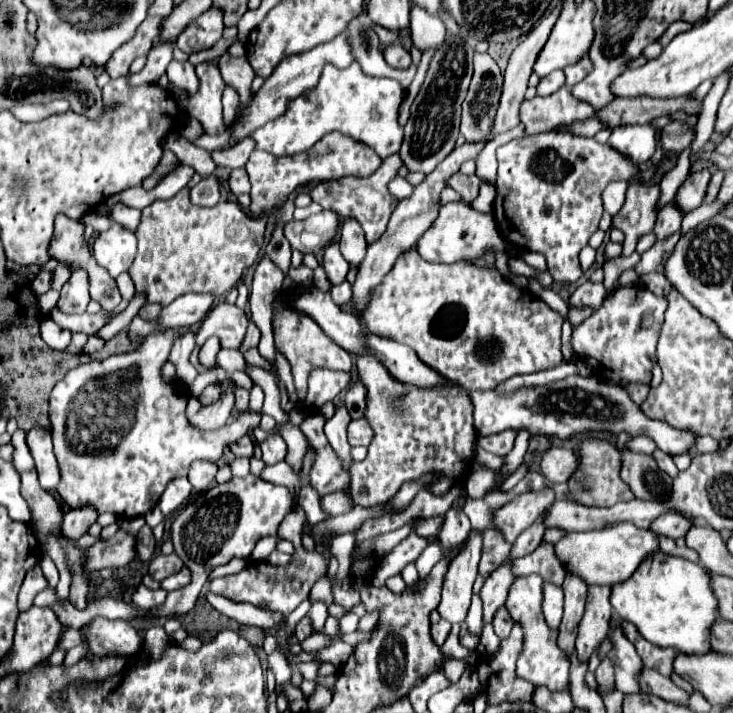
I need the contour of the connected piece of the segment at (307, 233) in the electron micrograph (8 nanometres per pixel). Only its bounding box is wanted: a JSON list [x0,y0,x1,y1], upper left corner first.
[283,210,339,254]

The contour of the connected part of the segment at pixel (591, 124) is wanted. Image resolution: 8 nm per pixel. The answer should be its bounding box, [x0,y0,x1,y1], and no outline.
[559,120,603,136]

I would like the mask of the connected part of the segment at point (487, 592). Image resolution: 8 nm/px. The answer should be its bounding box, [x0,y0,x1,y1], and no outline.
[481,562,517,622]

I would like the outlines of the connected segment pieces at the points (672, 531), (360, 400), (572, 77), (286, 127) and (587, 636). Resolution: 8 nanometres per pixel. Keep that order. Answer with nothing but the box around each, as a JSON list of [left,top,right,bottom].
[[651,512,691,540],[345,380,367,418],[563,56,591,88],[251,62,403,158],[577,586,613,662]]

